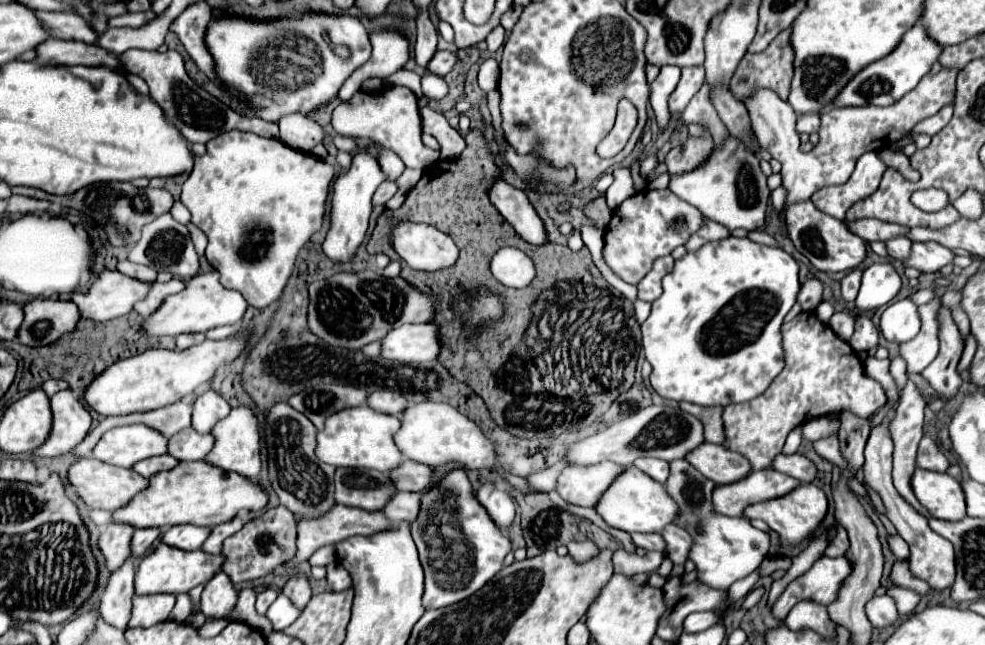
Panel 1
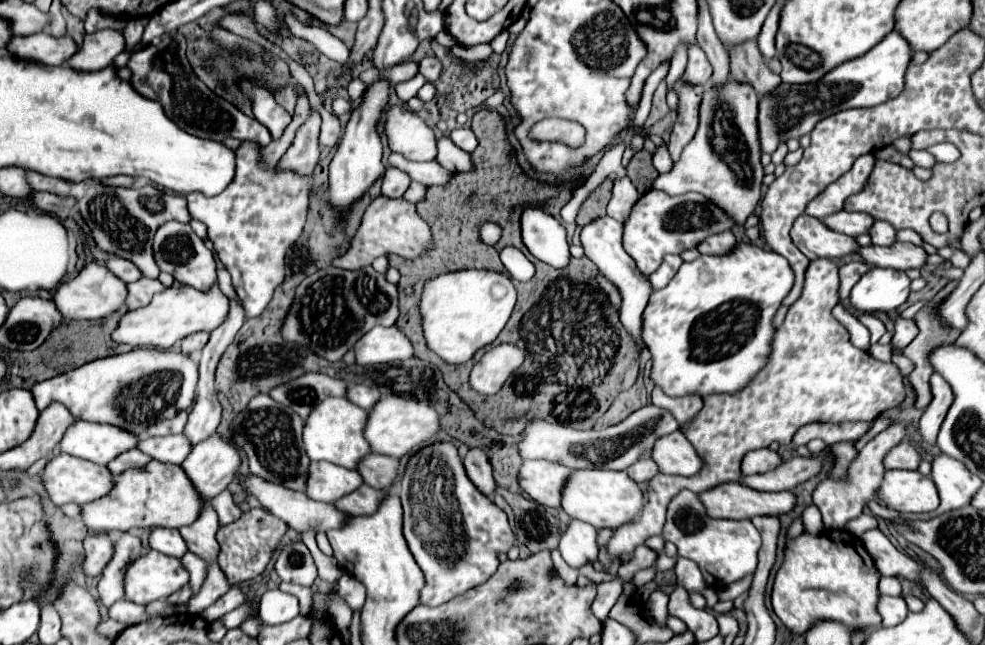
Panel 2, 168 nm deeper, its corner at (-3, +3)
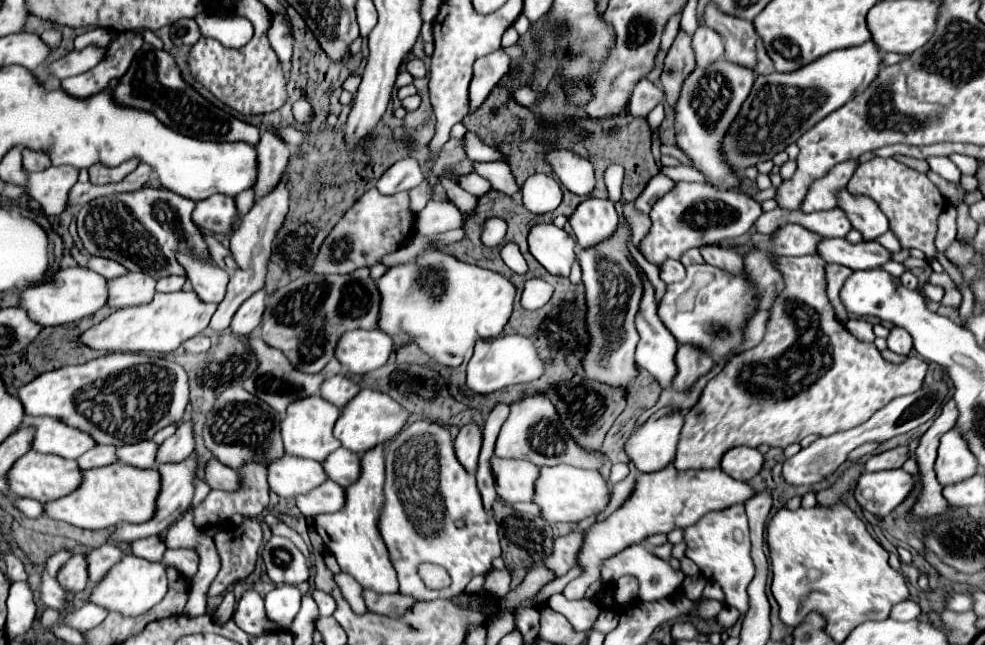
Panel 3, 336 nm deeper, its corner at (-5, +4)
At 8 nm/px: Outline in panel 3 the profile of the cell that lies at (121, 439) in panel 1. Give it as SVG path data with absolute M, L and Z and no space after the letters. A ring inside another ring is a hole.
M24 418L24 426L36 426L36 444L34 450L38 452L48 452L48 454L58 454L62 458L80 458L88 450L92 450L96 440L64 422L58 418Z

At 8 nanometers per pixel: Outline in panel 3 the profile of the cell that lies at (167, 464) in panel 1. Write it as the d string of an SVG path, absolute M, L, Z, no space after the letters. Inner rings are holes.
M96 446L96 450L90 450L88 454L80 456L76 462L84 470L88 470L88 468L102 468L102 466L114 464L114 462L118 462L116 446Z

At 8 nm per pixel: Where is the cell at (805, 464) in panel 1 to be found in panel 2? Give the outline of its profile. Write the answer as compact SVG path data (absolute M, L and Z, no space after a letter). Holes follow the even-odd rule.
M758 449L750 451L746 459L742 459L742 475L754 475L754 473L766 473L780 465L780 457L776 451L770 449Z

